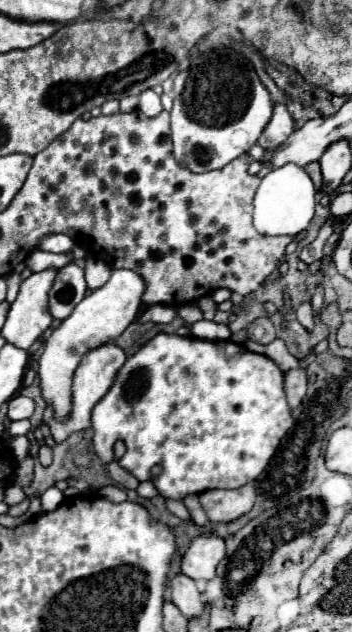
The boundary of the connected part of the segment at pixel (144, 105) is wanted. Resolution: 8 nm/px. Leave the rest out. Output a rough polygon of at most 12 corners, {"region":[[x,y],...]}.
{"region":[[153,90],[139,94],[139,110],[157,116],[163,106]]}

